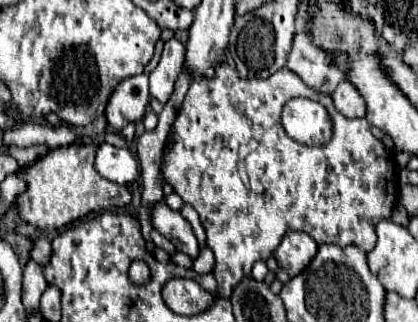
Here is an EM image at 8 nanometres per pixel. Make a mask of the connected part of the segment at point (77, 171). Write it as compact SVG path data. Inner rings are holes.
M72 143L68 147L50 149L42 159L26 167L24 179L28 189L16 201L20 207L20 219L40 231L56 231L92 211L110 211L114 207L120 209L128 207L132 201L128 187L104 179L94 169L98 147L100 147L98 143L88 145Z

